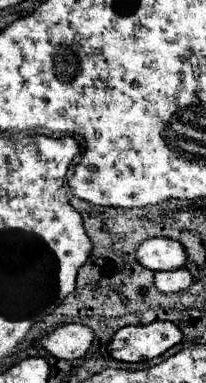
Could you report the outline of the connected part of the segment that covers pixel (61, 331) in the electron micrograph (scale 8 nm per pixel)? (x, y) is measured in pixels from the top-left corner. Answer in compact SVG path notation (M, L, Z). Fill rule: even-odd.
M65 324L47 334L41 344L49 354L63 360L83 358L93 342L93 330L83 324Z

